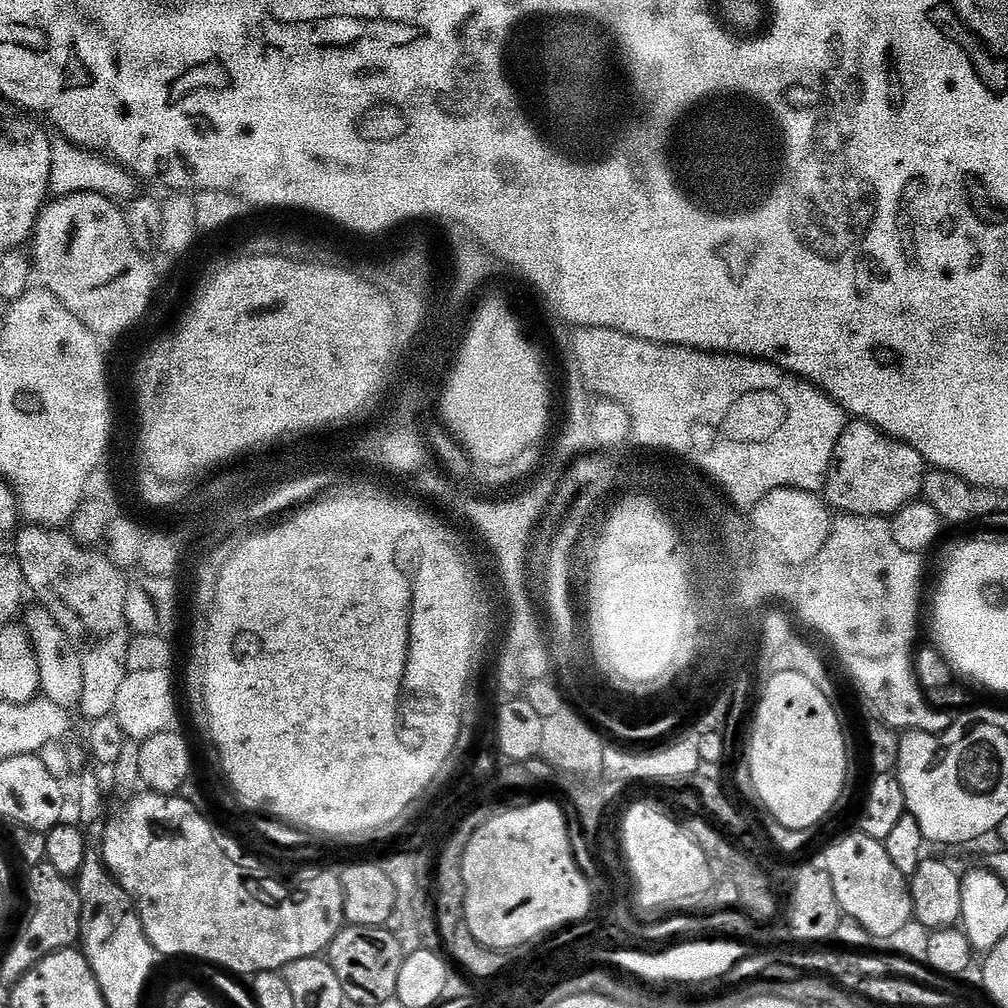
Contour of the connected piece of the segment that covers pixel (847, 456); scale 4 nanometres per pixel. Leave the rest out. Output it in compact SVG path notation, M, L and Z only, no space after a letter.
M853 419L844 428L844 433L838 438L838 446L834 446L834 458L832 465L828 471L828 480L824 483L824 491L822 493L823 499L826 501L829 509L835 510L840 514L847 514L849 516L882 516L885 518L891 517L899 508L904 508L907 504L913 503L924 491L924 474L926 465L922 454L918 454L918 450L914 450L908 444L903 444L900 440L894 440L891 436L884 435L879 432L873 424L868 424L864 420Z

